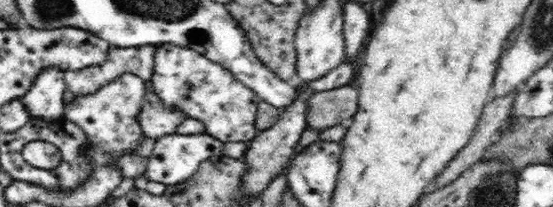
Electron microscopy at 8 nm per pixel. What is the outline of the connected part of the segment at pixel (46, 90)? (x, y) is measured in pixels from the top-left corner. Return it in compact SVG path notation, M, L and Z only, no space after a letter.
M56 67L44 69L35 79L30 90L22 97L21 103L28 111L29 119L55 121L63 116L64 72Z

